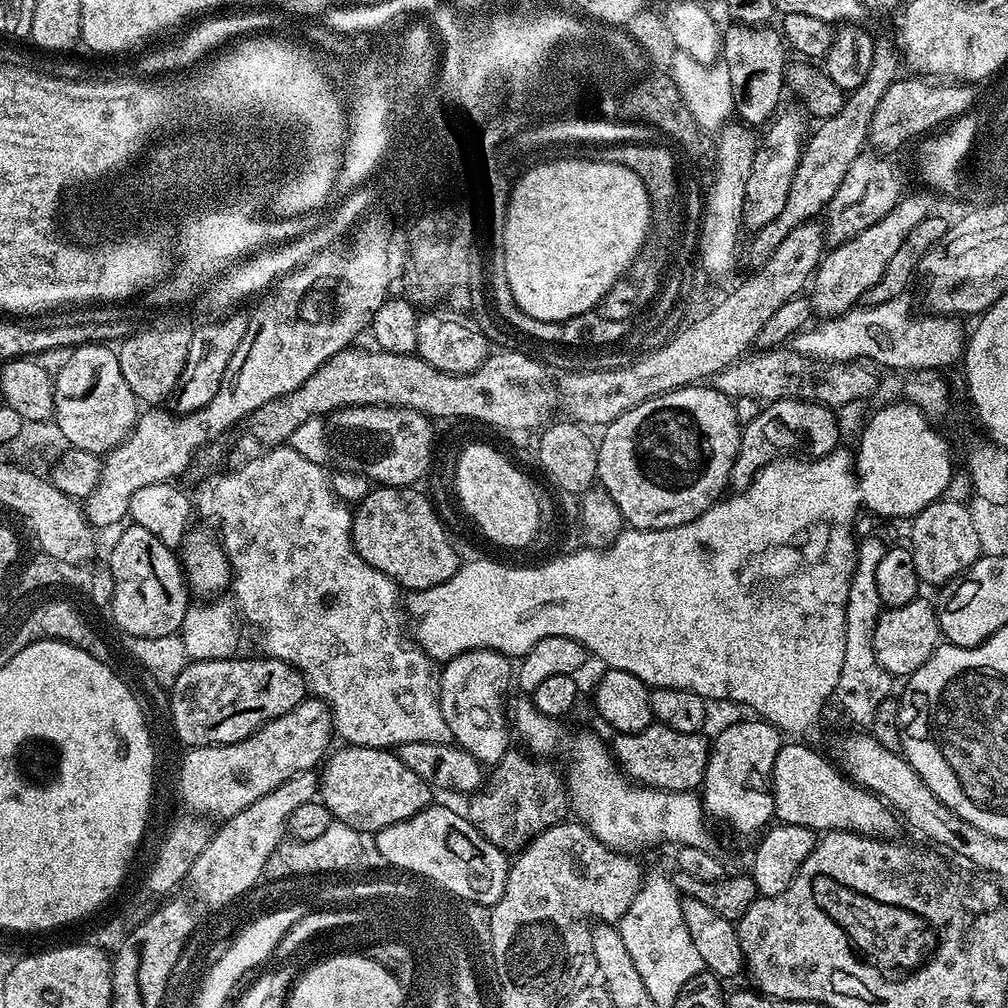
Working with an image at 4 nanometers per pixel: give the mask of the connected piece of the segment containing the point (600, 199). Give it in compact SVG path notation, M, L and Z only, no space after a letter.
M553 158L550 164L552 168L534 173L524 193L512 203L510 238L502 251L506 287L522 311L535 319L562 321L593 311L625 275L645 251L654 211L646 186L626 166L569 158Z

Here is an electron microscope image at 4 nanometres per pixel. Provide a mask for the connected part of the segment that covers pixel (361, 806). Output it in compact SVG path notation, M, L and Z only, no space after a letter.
M340 746L335 752L318 772L318 800L328 807L333 821L345 823L359 834L375 834L429 807L428 784L409 770L395 751Z

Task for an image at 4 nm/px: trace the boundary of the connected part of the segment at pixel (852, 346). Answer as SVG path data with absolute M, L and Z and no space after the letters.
M902 295L878 306L857 306L840 316L823 319L797 332L790 341L790 348L812 360L857 362L873 360L884 368L901 368L904 374L911 374L917 370L944 370L947 364L952 364L955 360L957 363L963 357L966 347L966 328L964 332L963 326L960 325L963 323L954 316L935 314L915 316L908 299L907 295Z

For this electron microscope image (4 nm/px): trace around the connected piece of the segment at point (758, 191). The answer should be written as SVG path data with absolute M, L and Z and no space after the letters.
M781 111L779 115L775 117L767 125L766 131L768 133L765 134L764 140L762 136L762 143L756 149L756 157L754 158L754 162L752 163L752 169L750 170L750 178L746 178L746 202L744 203L744 227L748 230L757 230L766 226L766 222L774 222L774 218L778 218L778 214L782 214L782 206L786 206L786 196L790 194L790 184L794 182L794 176L796 171L798 170L798 164L800 162L800 156L803 155L804 149L806 147L806 133L809 131L808 124L804 121L805 113L803 111L800 112L784 112Z

